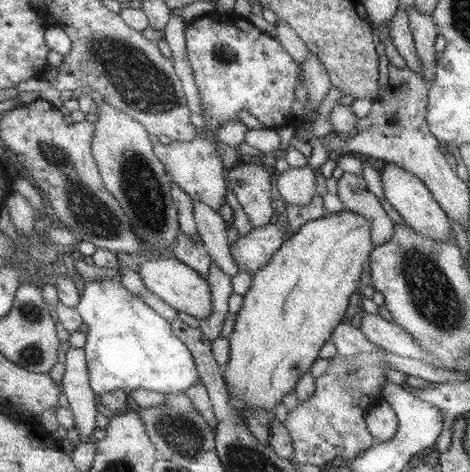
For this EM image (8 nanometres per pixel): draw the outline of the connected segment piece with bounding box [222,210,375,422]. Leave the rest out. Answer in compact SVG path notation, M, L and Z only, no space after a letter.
M343 210L318 219L309 221L291 238L285 238L270 262L256 270L252 286L243 296L243 304L236 314L233 333L228 339L230 358L222 370L230 393L230 407L243 422L246 407L266 409L270 413L276 403L282 402L284 395L296 390L298 380L310 372L319 358L320 350L331 340L332 333L340 325L350 296L358 286L362 264L368 260L370 250L375 248L372 231L364 216Z

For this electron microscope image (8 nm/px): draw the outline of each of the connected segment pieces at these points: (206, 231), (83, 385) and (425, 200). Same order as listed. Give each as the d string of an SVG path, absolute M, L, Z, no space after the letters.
M194 202L194 217L196 222L196 230L202 236L204 246L212 258L212 263L218 268L222 268L222 272L226 272L232 277L238 274L238 267L230 252L228 244L228 235L226 235L227 222L224 221L218 211L210 208L204 202Z
M69 347L66 352L65 373L61 381L72 411L74 427L80 436L92 436L96 429L96 398L91 387L91 372L88 370L86 351Z
M385 162L382 170L380 170L380 177L382 177L382 189L384 189L385 198L399 212L405 224L412 231L428 236L432 240L440 240L440 242L450 238L450 234L453 232L452 222L448 218L448 214L444 212L443 207L436 201L431 190L420 178L416 178L416 175L412 174L411 171L404 170L402 166L392 162Z

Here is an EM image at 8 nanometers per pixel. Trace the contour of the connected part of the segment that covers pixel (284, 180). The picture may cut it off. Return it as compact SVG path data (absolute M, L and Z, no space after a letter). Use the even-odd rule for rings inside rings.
M309 165L302 168L290 167L280 174L276 186L286 202L294 205L308 204L310 199L318 194L317 174L318 171Z

